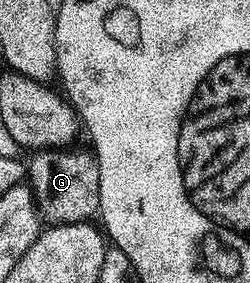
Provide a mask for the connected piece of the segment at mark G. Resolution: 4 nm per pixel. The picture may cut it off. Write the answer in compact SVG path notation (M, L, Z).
M46 148L36 151L27 162L27 180L32 186L37 207L49 224L90 221L100 211L99 164L92 149Z

